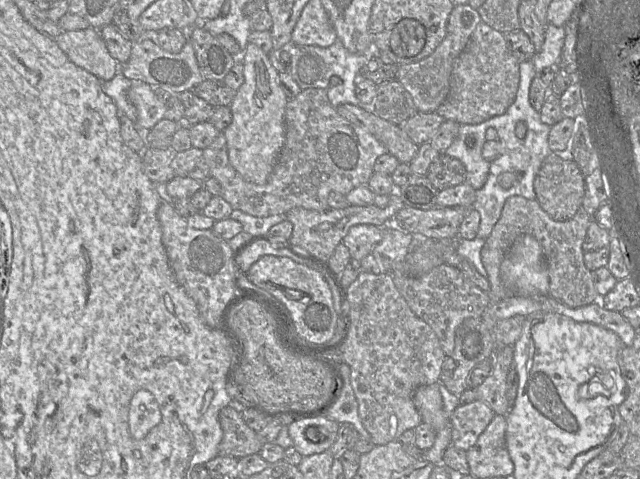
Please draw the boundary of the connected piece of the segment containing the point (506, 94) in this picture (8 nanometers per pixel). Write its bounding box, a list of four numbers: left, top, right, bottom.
[436,21,519,124]

